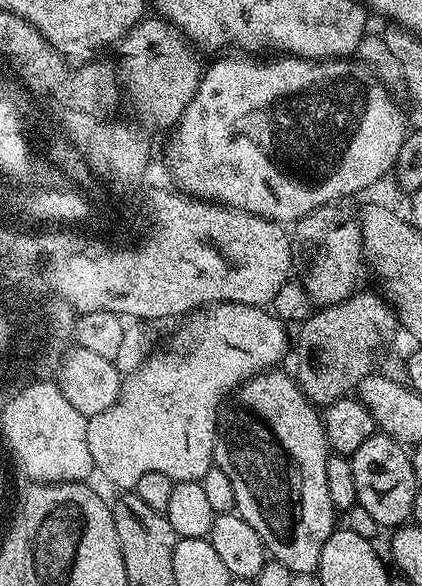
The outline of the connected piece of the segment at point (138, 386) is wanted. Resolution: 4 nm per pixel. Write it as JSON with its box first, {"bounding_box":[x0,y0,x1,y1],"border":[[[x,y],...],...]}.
{"bounding_box":[86,303,290,489],"border":[[[213,303],[203,309],[197,309],[183,320],[184,328],[180,331],[180,344],[173,351],[168,351],[165,355],[149,354],[144,362],[135,371],[127,376],[120,384],[120,396],[116,398],[116,403],[102,413],[91,416],[88,420],[86,429],[86,445],[90,445],[90,457],[92,458],[93,468],[97,472],[101,471],[110,482],[120,489],[135,489],[138,485],[138,477],[142,473],[166,473],[177,483],[201,480],[204,475],[214,466],[212,454],[216,444],[216,420],[220,418],[222,404],[229,398],[231,392],[235,391],[241,383],[252,379],[261,371],[273,370],[284,359],[284,354],[289,354],[290,339],[288,343],[289,329],[283,322],[273,314],[271,310],[263,307],[251,307],[250,305],[238,305],[237,303]]]}

